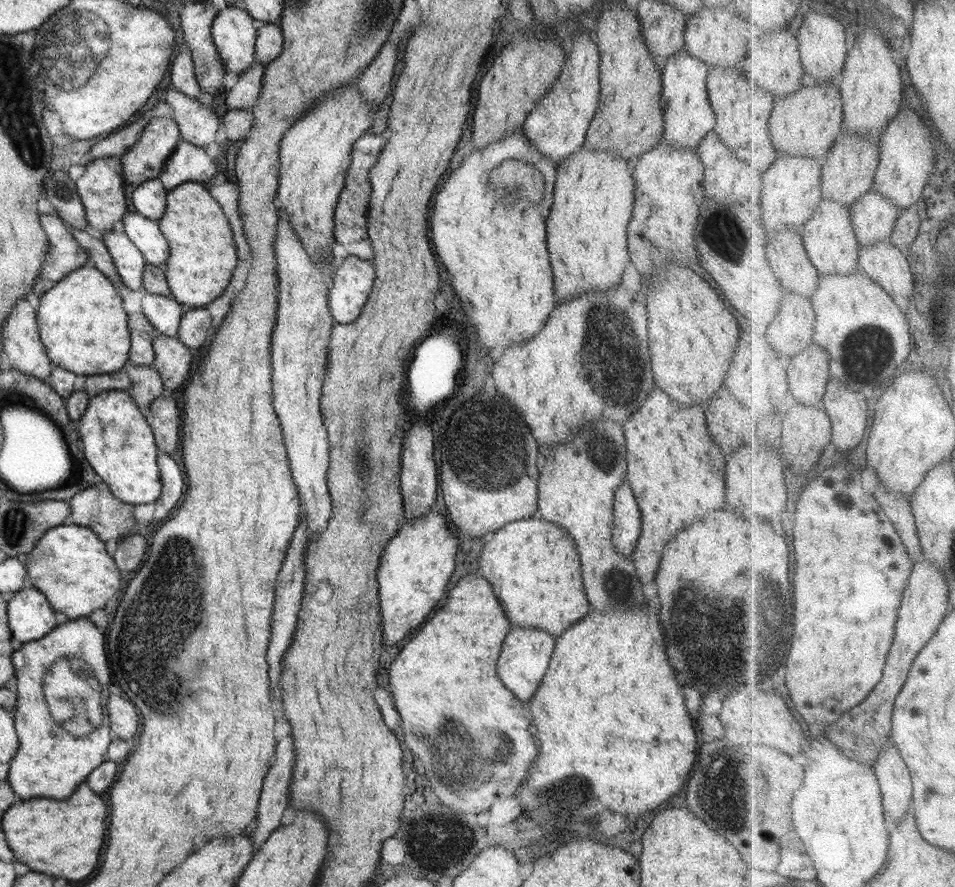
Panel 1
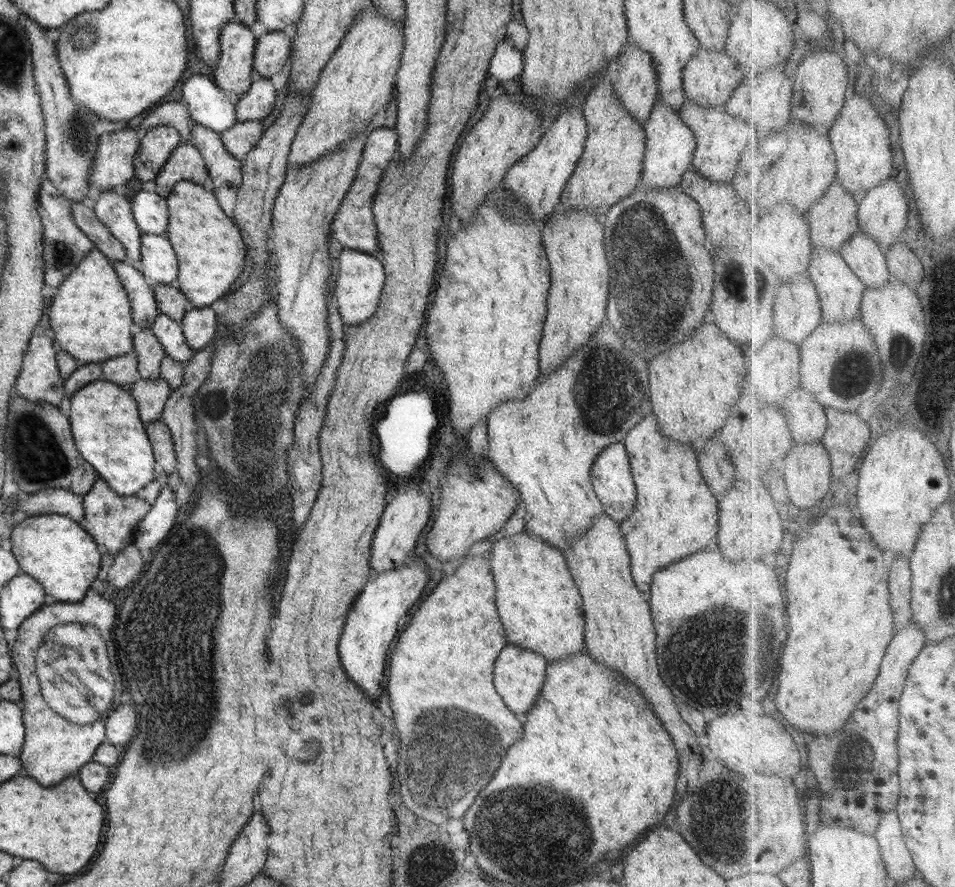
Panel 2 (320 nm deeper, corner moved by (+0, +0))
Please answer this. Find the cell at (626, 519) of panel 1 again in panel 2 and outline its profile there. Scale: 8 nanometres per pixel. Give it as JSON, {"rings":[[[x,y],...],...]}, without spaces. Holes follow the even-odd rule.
{"rings":[[[623,441],[611,444],[604,448],[602,453],[594,460],[591,469],[592,488],[596,491],[598,498],[604,505],[604,513],[614,521],[626,520],[636,504],[636,488],[630,470],[628,454],[624,448]]]}

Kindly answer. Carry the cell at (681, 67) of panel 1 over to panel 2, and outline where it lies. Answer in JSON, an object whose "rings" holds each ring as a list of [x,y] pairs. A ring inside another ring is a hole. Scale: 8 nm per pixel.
{"rings":[[[657,100],[654,109],[643,126],[646,137],[646,150],[643,158],[641,178],[649,188],[665,190],[677,186],[681,178],[691,168],[691,162],[696,150],[694,133],[687,124],[682,122],[680,112],[666,105],[663,100]]]}

